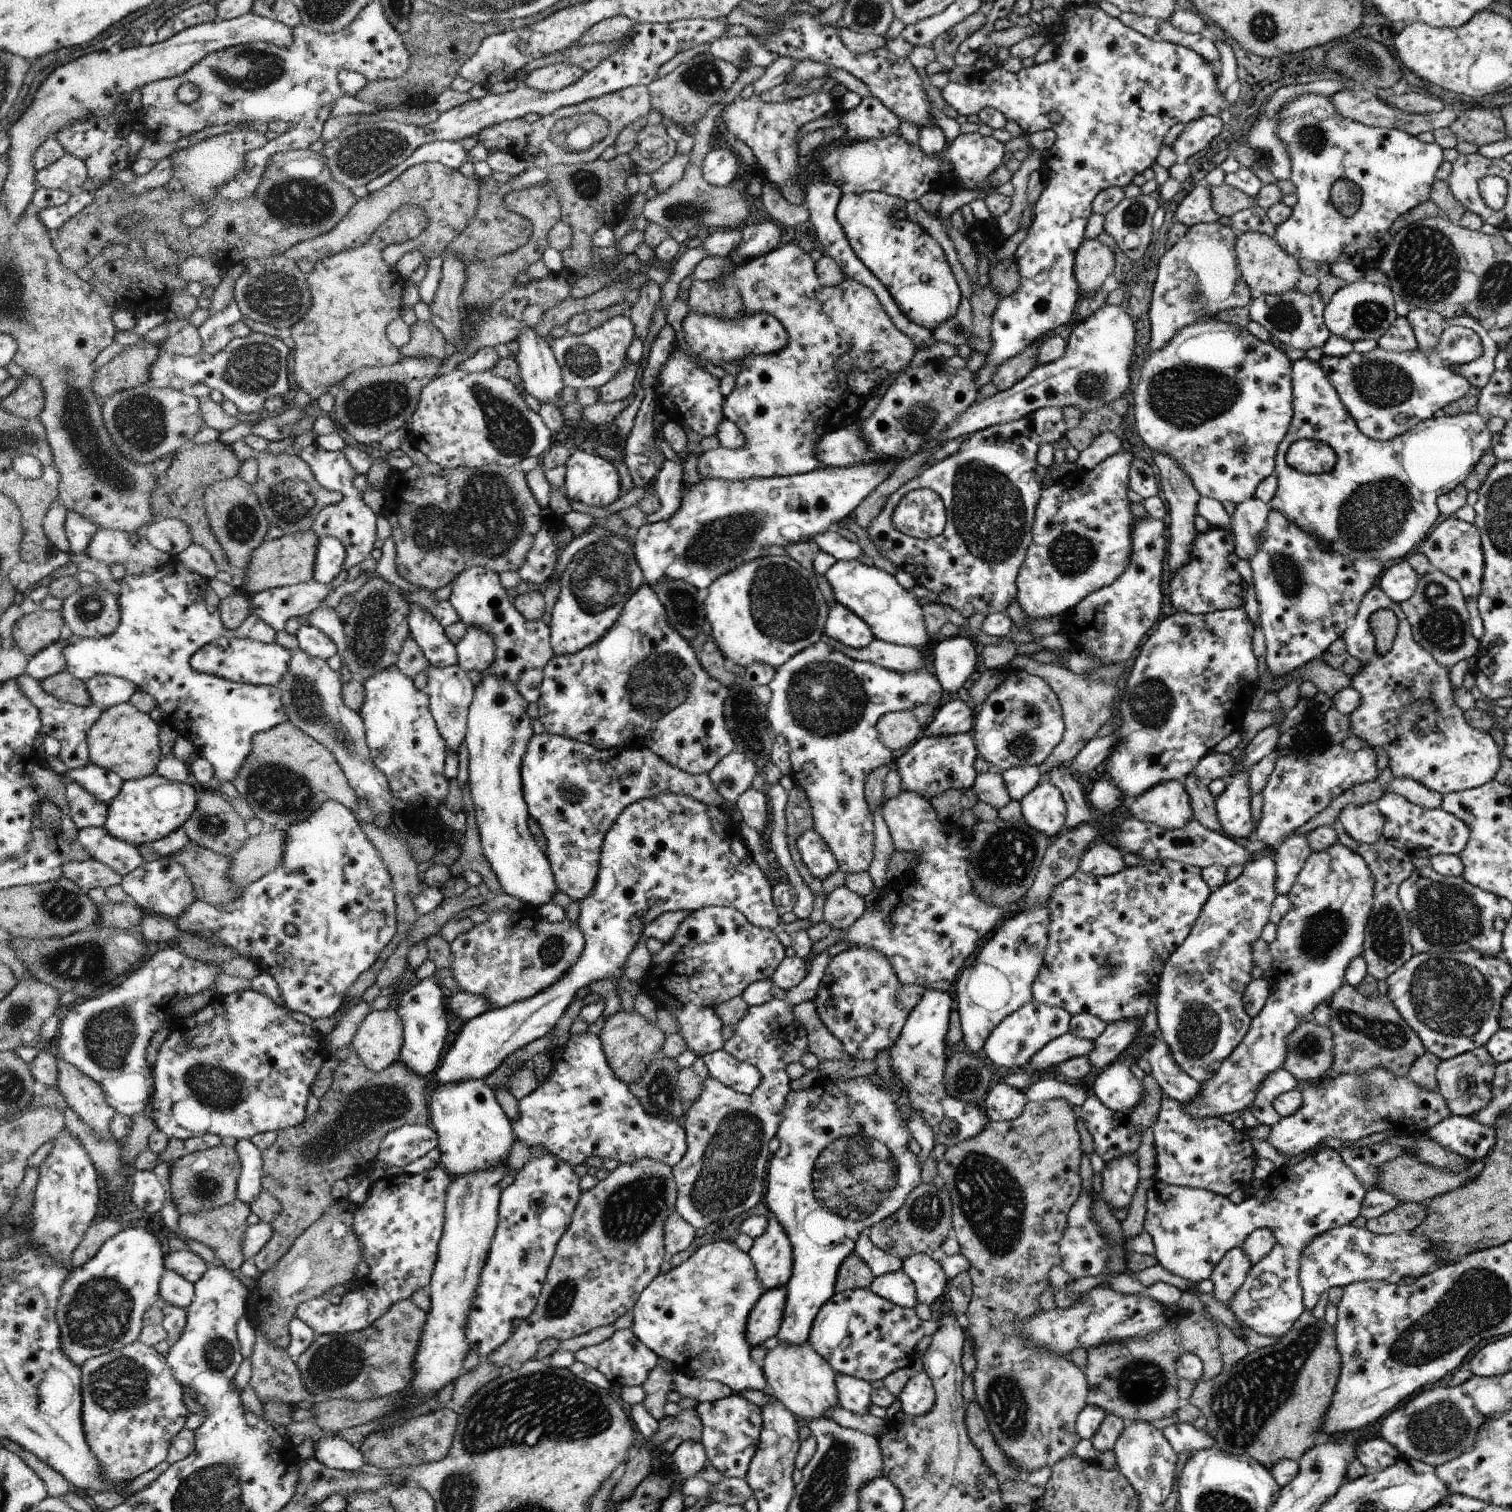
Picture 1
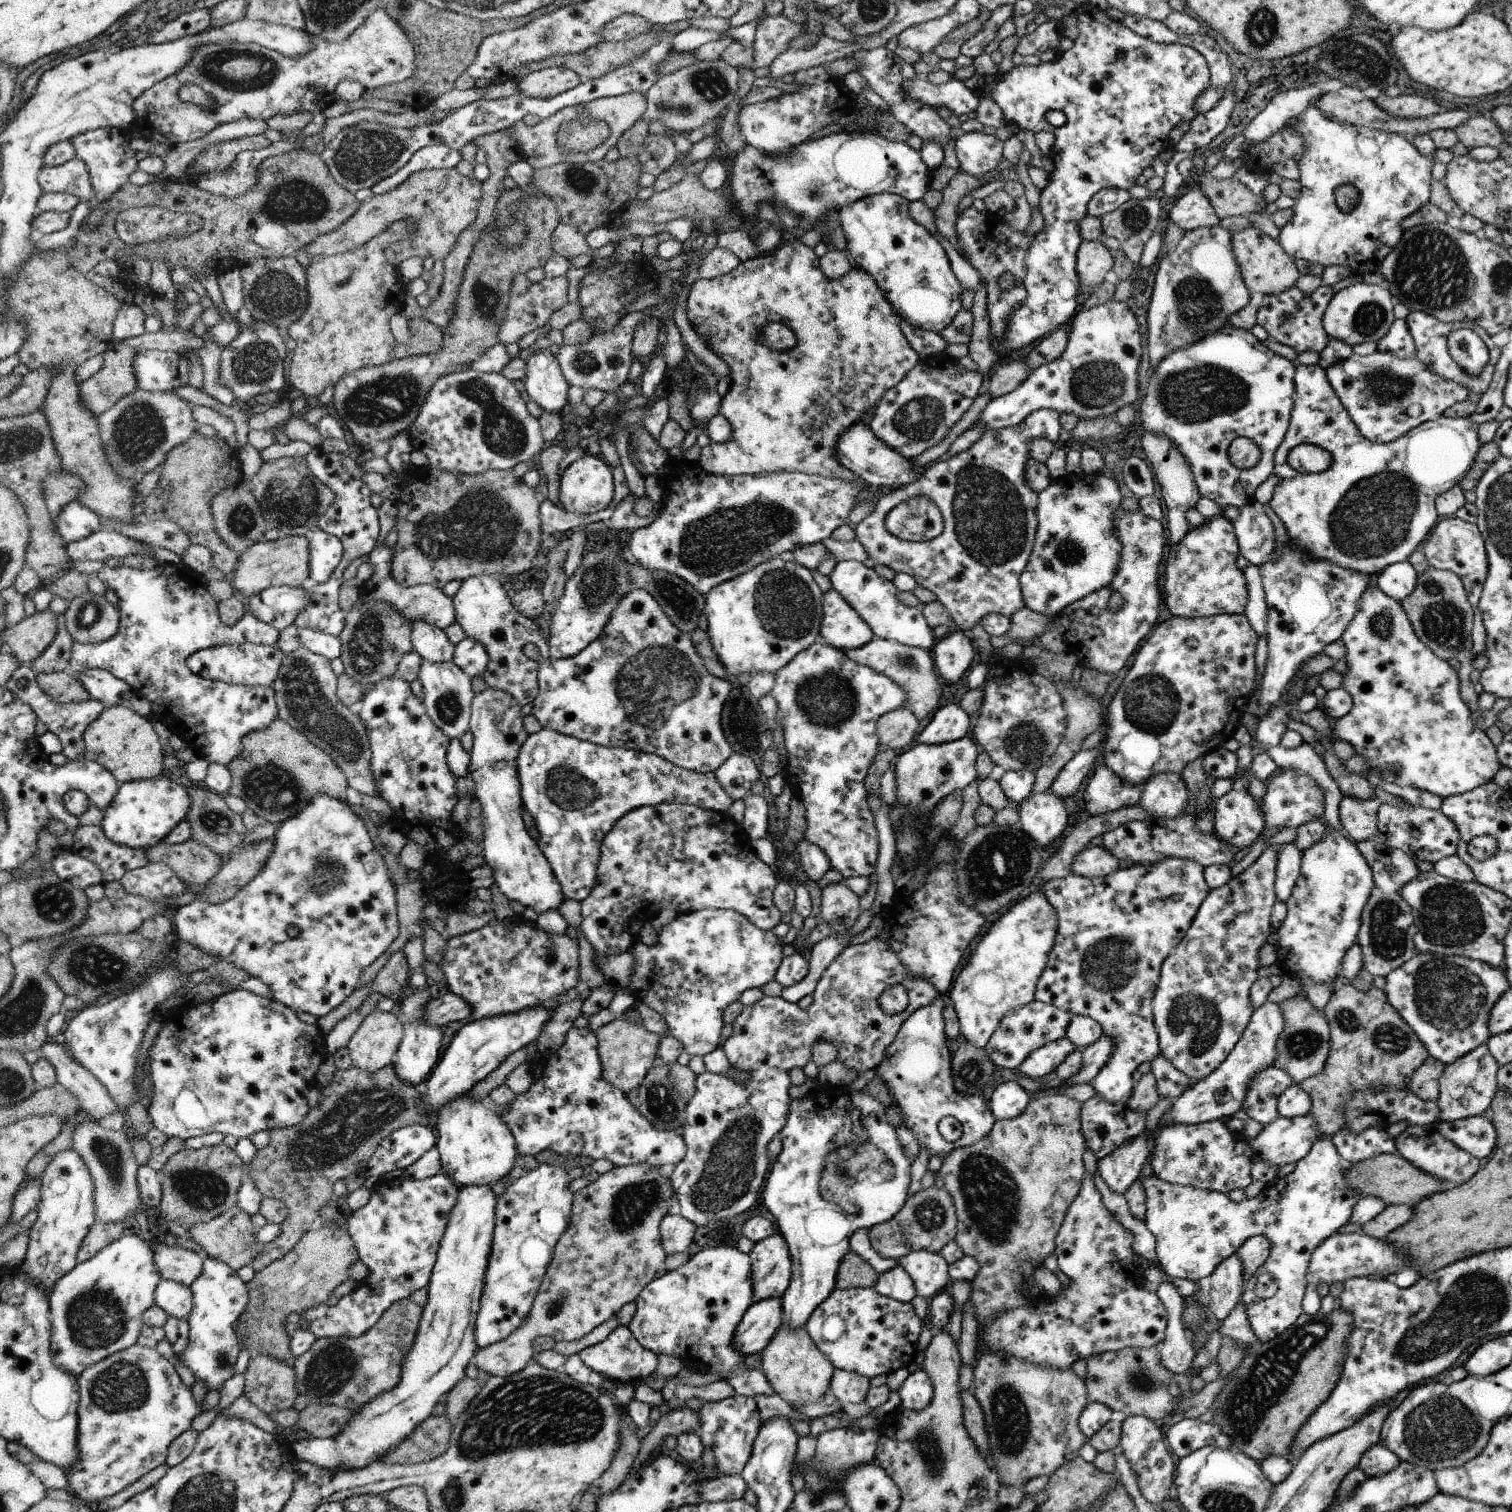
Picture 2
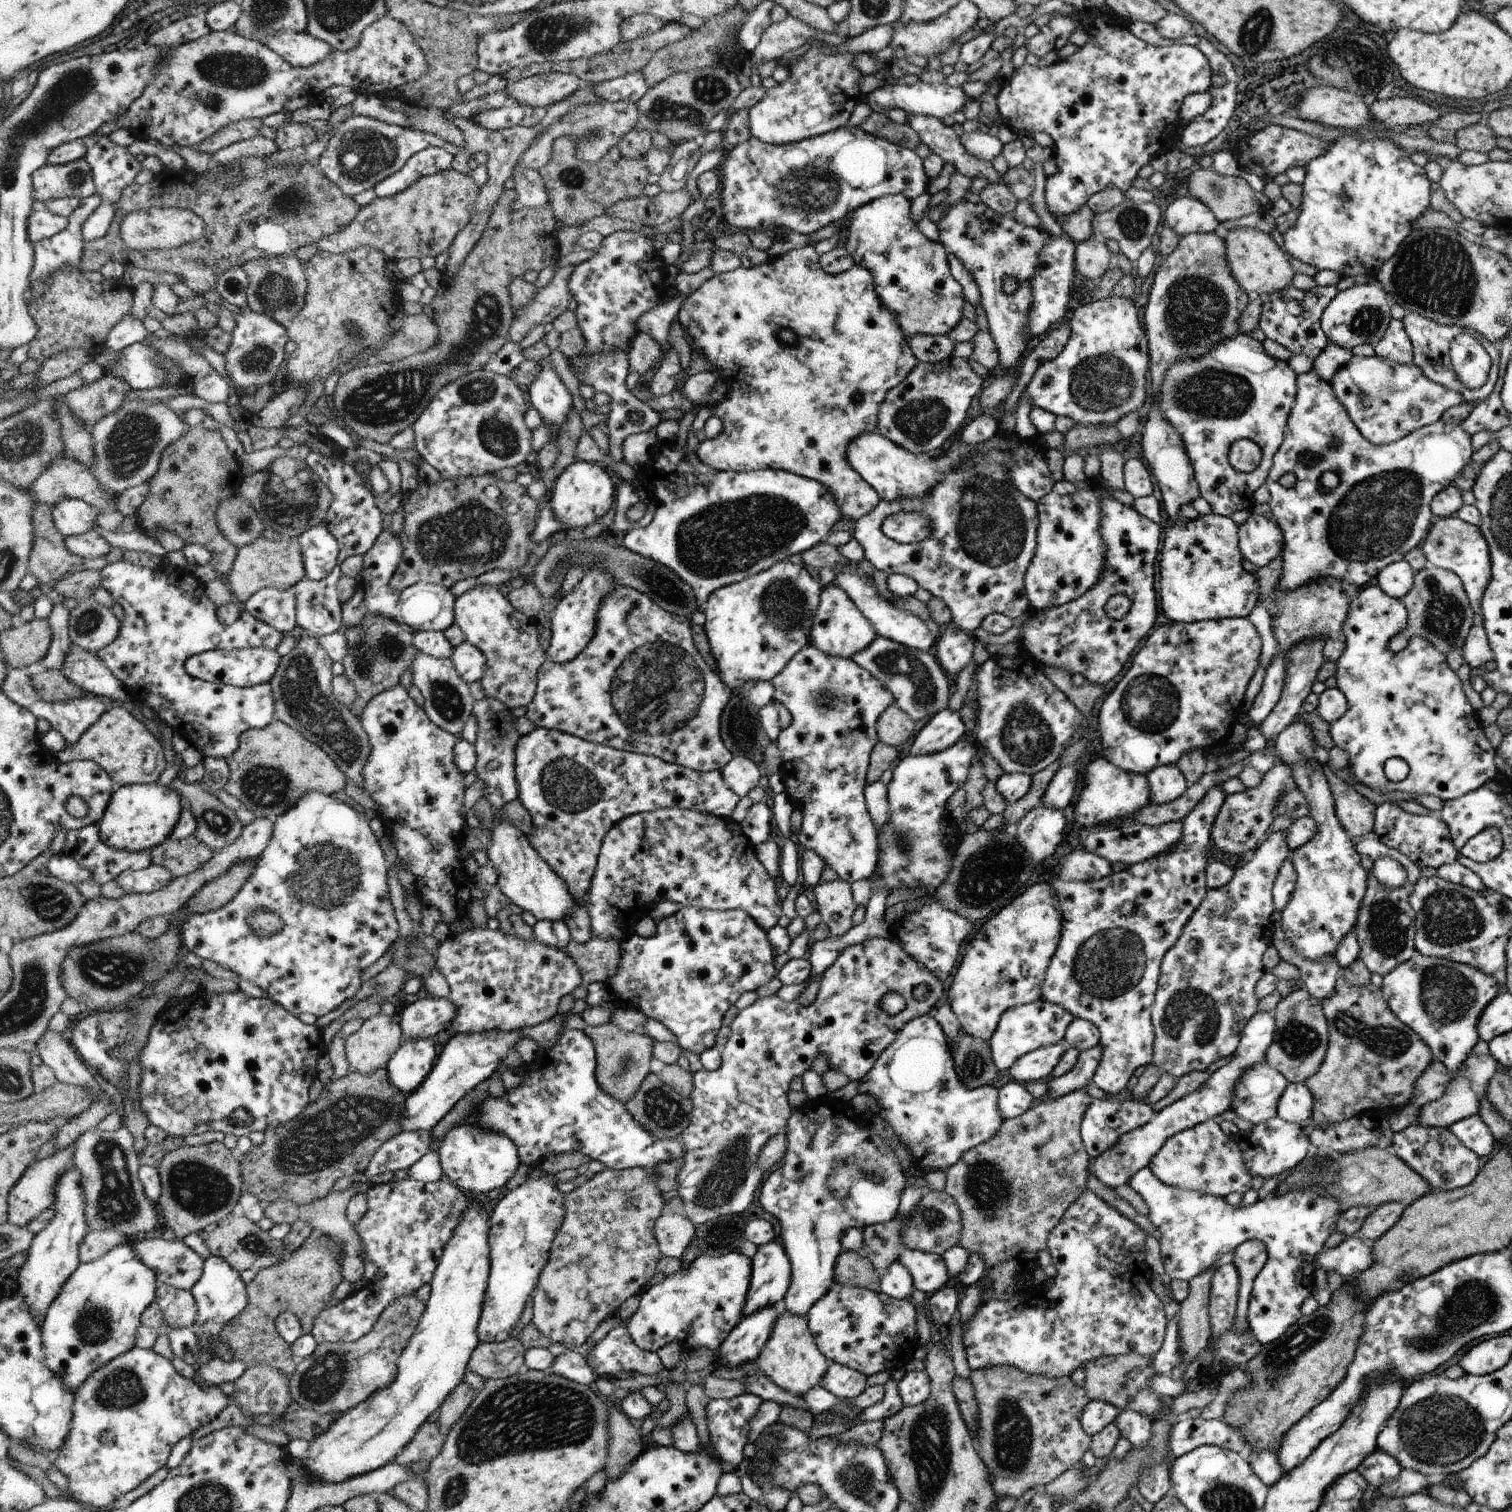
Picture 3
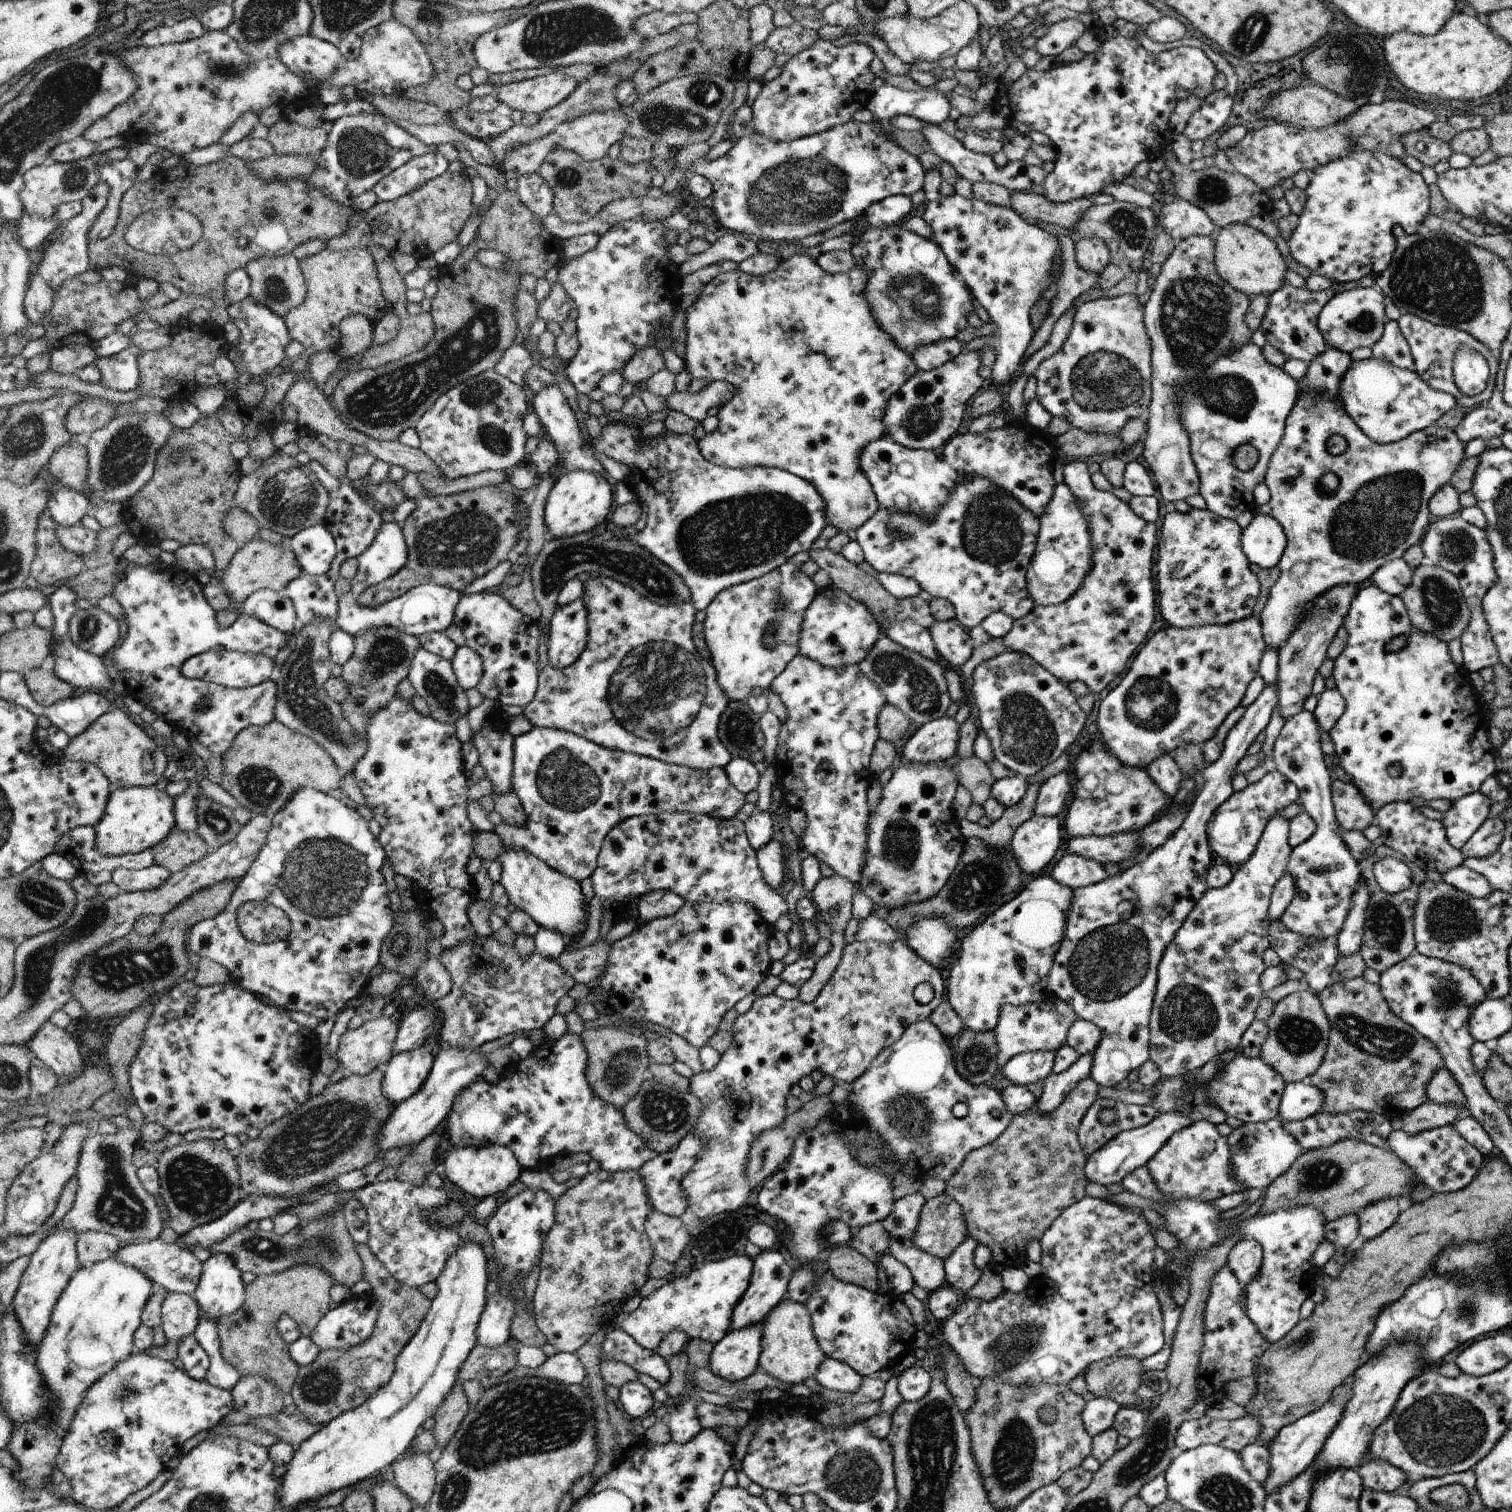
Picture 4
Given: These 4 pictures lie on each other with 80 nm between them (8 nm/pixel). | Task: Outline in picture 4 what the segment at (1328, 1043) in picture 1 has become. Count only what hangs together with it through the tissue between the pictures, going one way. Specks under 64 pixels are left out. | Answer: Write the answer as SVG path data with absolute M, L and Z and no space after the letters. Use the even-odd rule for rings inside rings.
M1308 990L1290 994L1276 1002L1267 1022L1269 1035L1260 1048L1261 1060L1278 1072L1285 1084L1307 1081L1320 1068L1329 1042L1330 1024L1319 996Z

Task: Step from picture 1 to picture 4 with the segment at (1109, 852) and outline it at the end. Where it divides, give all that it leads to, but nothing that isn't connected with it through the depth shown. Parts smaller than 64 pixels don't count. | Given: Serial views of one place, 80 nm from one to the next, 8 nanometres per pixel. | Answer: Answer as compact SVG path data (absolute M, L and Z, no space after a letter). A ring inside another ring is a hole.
M1065 854L1054 866L1051 875L1053 880L1070 889L1097 884L1106 877L1104 865L1078 854Z

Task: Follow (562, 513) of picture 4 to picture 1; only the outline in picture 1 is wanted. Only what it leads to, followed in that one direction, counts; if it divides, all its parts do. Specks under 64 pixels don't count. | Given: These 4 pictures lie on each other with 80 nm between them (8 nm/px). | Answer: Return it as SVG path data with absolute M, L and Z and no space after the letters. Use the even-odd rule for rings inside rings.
M573 449L566 462L563 491L570 501L591 507L606 507L622 496L619 469L610 460Z

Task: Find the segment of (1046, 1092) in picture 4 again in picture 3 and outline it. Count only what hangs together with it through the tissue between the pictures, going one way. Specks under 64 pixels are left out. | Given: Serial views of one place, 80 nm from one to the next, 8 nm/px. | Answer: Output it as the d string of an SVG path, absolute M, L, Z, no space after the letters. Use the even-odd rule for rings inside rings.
M1099 1045L1080 1053L1075 1068L1066 1072L1064 1076L1055 1077L1048 1082L1048 1099L1052 1100L1076 1090L1086 1089L1093 1082L1100 1058L1102 1046Z

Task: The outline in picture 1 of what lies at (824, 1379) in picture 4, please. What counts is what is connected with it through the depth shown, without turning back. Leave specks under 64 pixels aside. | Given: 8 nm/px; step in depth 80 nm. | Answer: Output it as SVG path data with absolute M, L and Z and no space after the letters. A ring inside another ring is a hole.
M838 1374L836 1389L839 1392L839 1405L851 1414L863 1416L870 1412L874 1390L868 1381Z

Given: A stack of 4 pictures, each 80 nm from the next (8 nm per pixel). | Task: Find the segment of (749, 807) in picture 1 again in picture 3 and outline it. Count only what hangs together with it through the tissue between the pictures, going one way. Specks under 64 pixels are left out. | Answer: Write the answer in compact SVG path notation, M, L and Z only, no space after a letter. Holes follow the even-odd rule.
M768 800L752 804L742 824L744 833L751 838L752 844L763 844L771 839L774 818Z

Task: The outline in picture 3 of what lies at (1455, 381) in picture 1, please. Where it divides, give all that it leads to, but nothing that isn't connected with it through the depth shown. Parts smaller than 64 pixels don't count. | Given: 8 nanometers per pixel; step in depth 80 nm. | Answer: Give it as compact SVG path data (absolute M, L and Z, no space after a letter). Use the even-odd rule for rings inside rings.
M1470 331L1450 342L1451 369L1463 386L1474 390L1488 381L1491 359L1483 344ZM1353 355L1329 384L1359 432L1374 445L1397 442L1422 426L1438 422L1448 408L1465 402L1460 392L1426 378L1416 364L1399 364L1377 355Z

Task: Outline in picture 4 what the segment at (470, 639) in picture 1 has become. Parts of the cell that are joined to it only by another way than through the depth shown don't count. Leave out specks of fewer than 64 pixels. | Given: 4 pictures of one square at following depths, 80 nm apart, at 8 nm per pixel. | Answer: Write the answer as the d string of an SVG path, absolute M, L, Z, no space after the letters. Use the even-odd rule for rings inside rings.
M467 645L460 646L454 659L451 661L456 679L462 690L477 688L483 679L483 658L478 656Z

